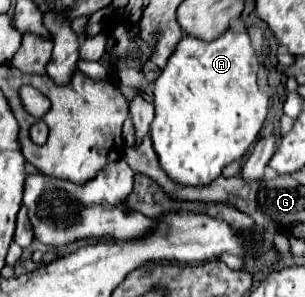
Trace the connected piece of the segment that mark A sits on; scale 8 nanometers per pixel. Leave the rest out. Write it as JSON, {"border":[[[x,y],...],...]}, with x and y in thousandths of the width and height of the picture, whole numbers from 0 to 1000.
{"border":[[[751,94],[692,141],[600,114],[528,256],[508,269],[508,404],[495,411],[502,498],[521,525],[528,566],[567,613],[613,626],[698,613],[725,593],[725,572],[744,552],[784,539],[849,465],[849,438],[882,364],[882,316],[843,283],[849,236],[856,209],[810,108],[764,108]]]}

